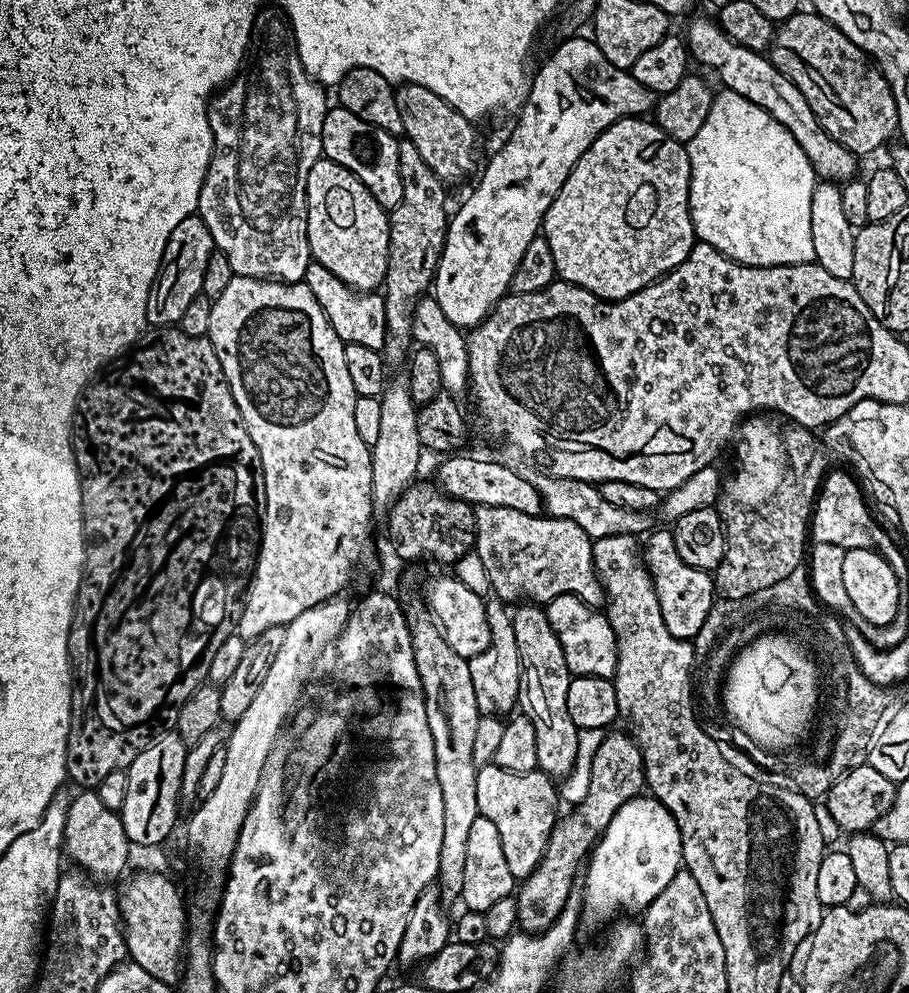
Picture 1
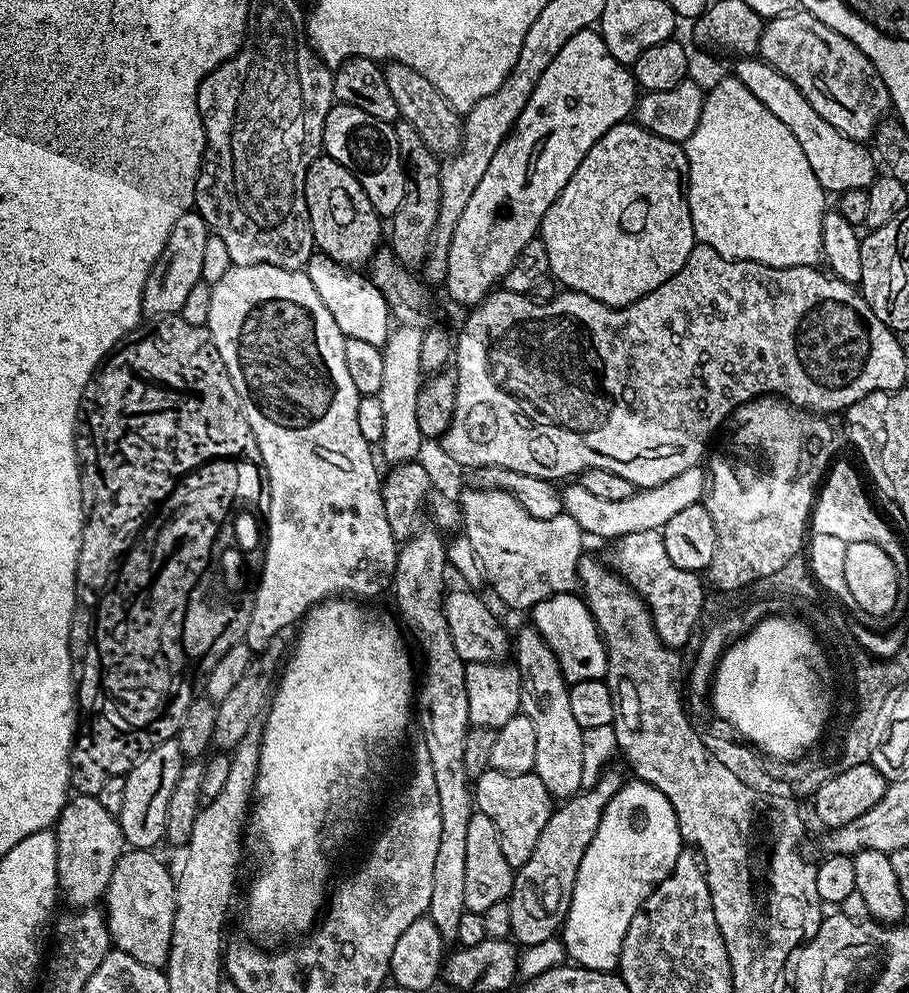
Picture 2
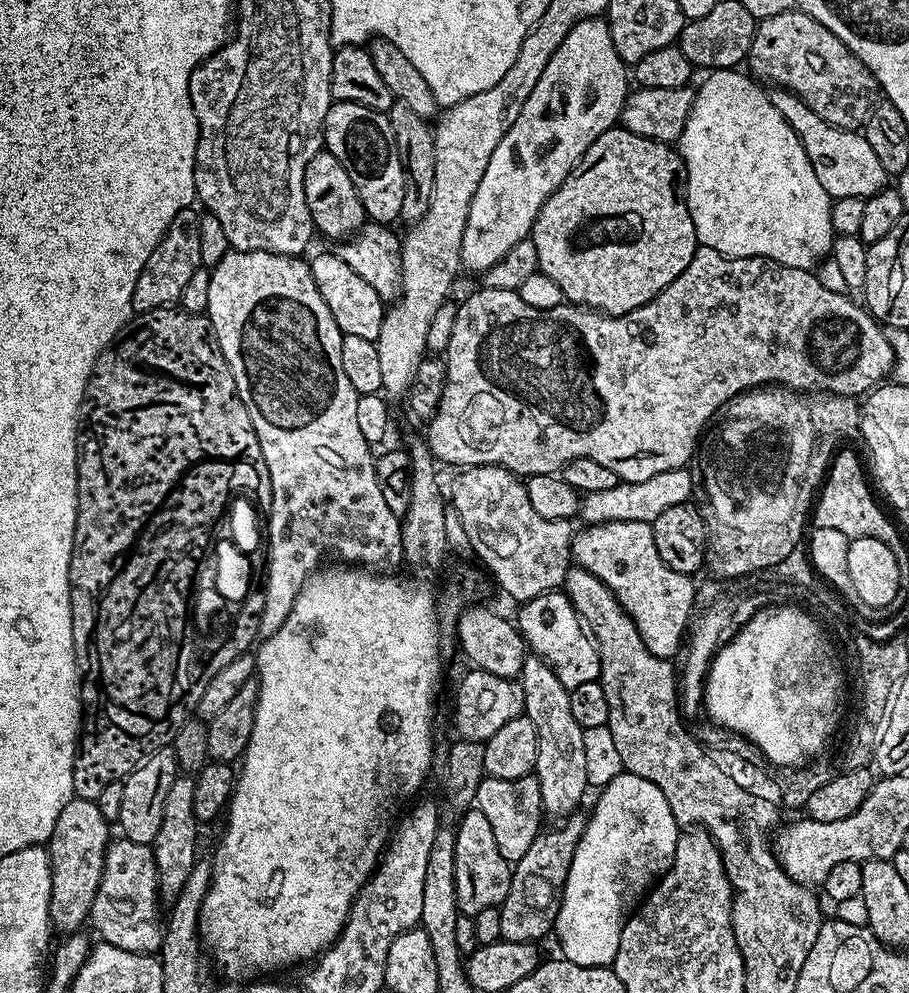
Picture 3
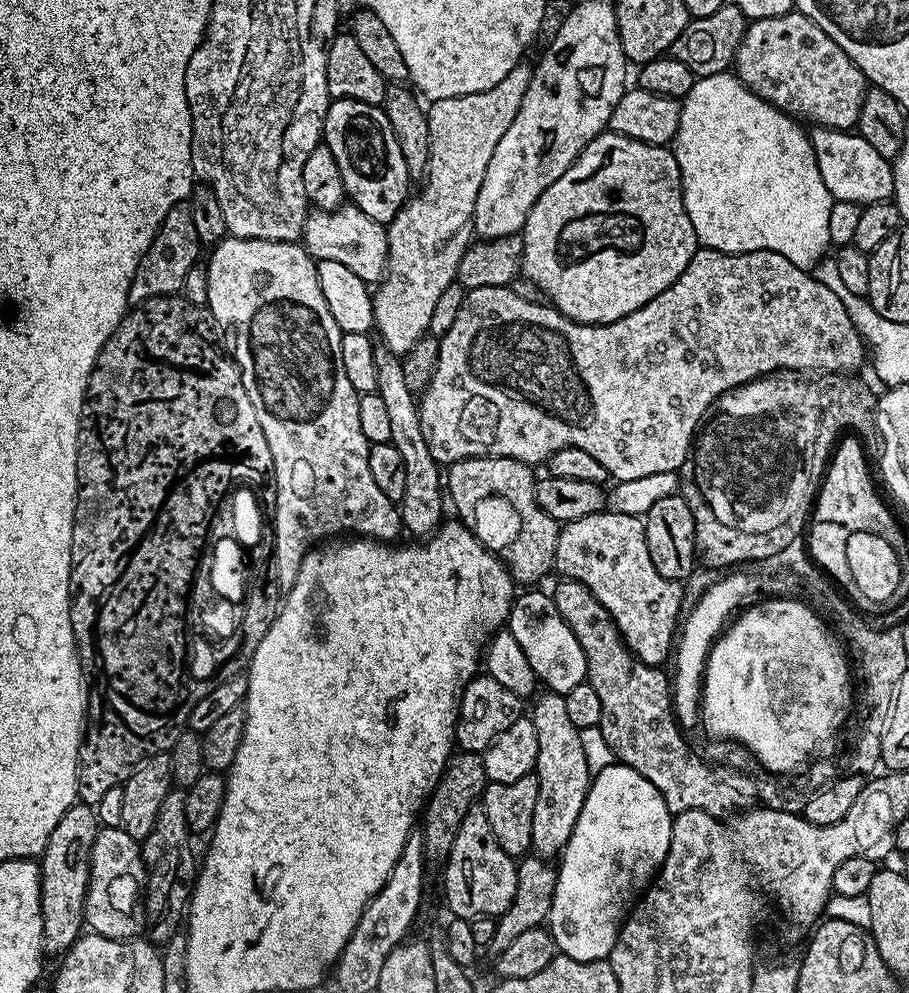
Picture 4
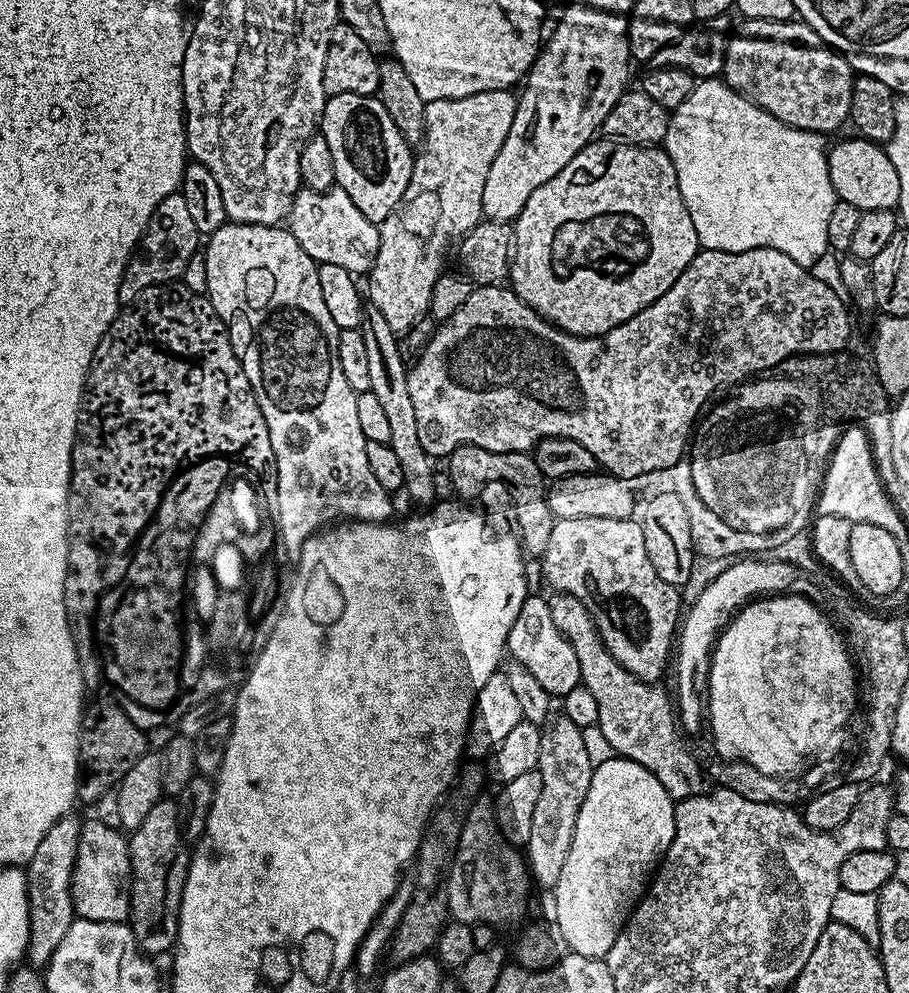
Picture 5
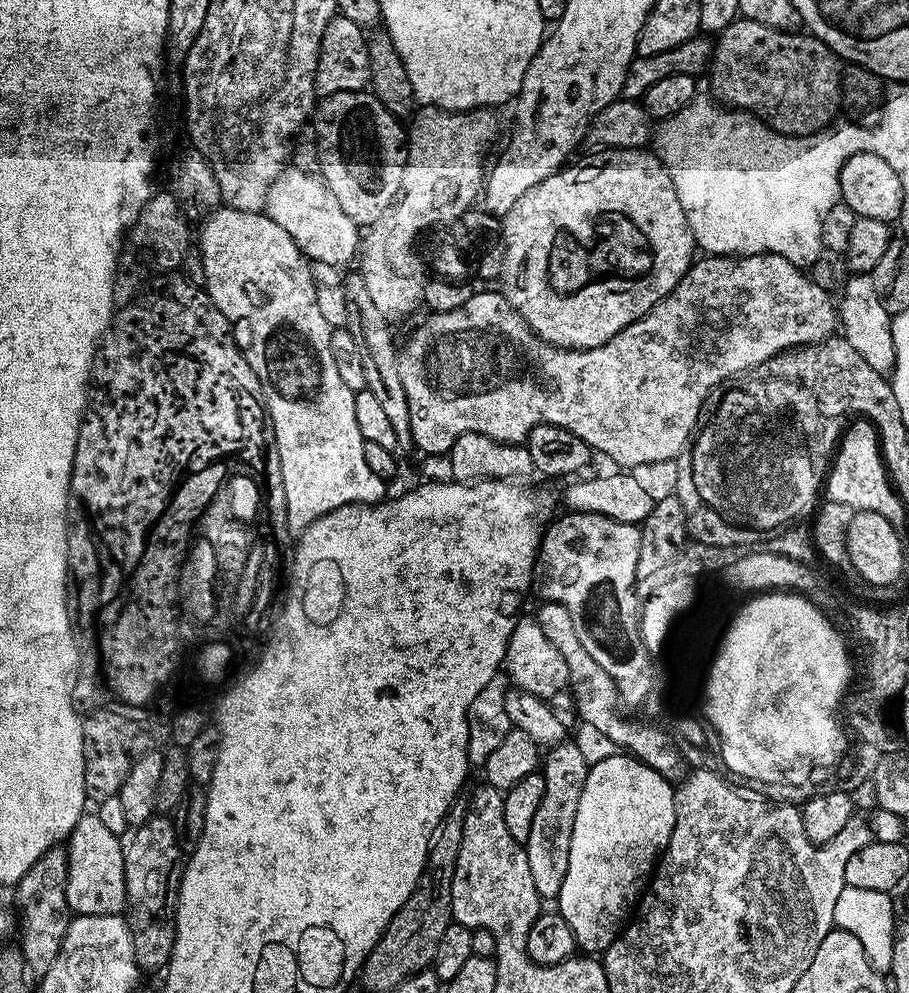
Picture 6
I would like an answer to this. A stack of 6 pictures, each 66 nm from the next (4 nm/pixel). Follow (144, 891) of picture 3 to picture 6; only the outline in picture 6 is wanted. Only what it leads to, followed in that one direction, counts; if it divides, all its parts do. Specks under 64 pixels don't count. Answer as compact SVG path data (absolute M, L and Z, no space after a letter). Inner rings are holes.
M85 814L66 841L66 902L69 913L78 916L119 916L125 911L126 872L124 844L111 833L99 814Z

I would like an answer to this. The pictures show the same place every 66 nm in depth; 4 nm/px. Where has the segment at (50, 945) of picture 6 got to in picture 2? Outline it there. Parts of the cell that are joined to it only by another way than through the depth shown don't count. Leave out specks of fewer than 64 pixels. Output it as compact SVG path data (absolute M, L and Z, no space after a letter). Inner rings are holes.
M76 794L65 803L57 818L56 877L60 883L58 892L73 909L95 905L110 886L110 874L118 858L126 850L120 821L102 806L96 796Z

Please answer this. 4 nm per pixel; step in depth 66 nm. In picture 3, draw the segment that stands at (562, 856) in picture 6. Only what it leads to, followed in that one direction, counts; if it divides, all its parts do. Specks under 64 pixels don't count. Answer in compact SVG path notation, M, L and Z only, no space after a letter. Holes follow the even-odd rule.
M525 655L518 683L524 691L524 715L530 718L530 722L534 722L534 730L538 730L538 758L534 775L542 790L544 814L559 822L581 807L584 792L589 791L586 745L582 742L585 729L578 726L578 721L570 710L570 689L558 682L558 676L554 670L550 670L550 666L546 666L542 657Z

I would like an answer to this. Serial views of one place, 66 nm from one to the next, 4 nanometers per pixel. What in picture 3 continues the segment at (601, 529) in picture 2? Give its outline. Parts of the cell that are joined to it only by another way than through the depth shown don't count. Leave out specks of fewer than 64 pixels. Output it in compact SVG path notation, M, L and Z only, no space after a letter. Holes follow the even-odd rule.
M687 467L663 471L642 483L621 481L611 490L587 493L581 499L580 516L588 524L605 524L607 521L646 521L651 523L670 506L687 503L693 495L695 486L695 477Z

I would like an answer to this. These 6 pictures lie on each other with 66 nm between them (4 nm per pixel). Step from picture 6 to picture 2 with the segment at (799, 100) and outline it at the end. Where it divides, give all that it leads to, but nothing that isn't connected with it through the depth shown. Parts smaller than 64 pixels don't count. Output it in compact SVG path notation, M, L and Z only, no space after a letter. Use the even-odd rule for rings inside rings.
M803 10L771 17L765 23L760 39L759 59L770 65L778 74L790 78L800 93L846 138L861 142L871 141L880 121L890 112L886 82L850 38L830 30L826 22L814 18Z

